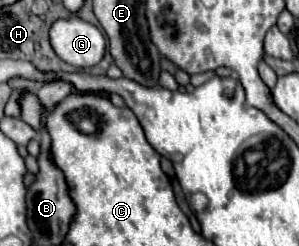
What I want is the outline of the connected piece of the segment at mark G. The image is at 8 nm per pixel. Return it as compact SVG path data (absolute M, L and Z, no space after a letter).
M80 17L56 21L50 29L50 43L60 59L78 69L90 69L106 55L106 39L100 29Z

